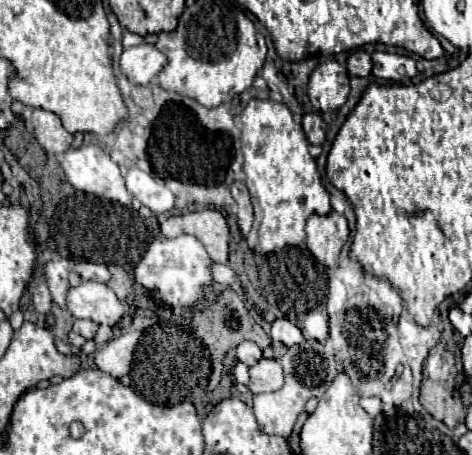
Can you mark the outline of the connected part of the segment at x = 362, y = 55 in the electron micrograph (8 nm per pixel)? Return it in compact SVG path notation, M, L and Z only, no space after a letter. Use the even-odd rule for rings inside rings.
M354 50L348 58L350 76L368 76L372 72L372 58L364 50Z

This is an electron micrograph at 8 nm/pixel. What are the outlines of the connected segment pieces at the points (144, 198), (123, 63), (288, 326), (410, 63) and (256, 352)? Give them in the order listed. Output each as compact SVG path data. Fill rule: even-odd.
M140 168L128 170L126 188L130 190L134 198L138 198L144 206L148 206L154 214L164 214L174 208L174 194Z
M140 44L140 46L124 48L118 64L122 74L130 82L146 86L152 80L156 80L158 72L166 64L166 56L160 50L156 50L152 44Z
M284 318L284 320L274 320L274 322L272 322L270 336L272 336L272 340L282 342L284 346L294 346L294 344L298 344L298 342L304 340L302 332L300 332L292 322L288 322L286 318Z
M374 52L374 76L384 80L396 80L404 82L406 78L414 78L418 74L416 60L402 54L390 54L390 52ZM404 68L404 76L402 76Z
M246 340L246 342L240 342L236 346L236 358L240 362L244 362L246 366L254 366L262 358L262 350L254 342L248 342Z

